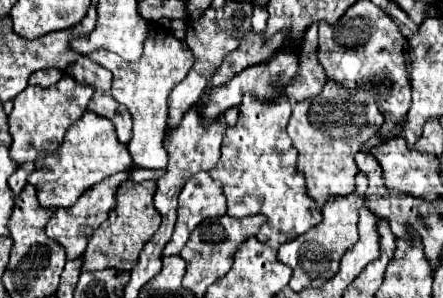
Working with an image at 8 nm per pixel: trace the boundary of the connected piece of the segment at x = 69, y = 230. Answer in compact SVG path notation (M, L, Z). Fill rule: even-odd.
M123 171L123 173L117 173L109 179L103 179L101 183L97 183L95 187L91 187L89 191L85 191L85 195L81 195L81 199L73 205L73 207L63 207L63 209L55 209L53 217L49 219L47 227L45 227L45 233L51 237L51 239L57 239L57 243L61 243L65 247L65 253L67 253L67 261L73 261L77 257L83 255L93 231L109 217L109 211L113 211L113 207L117 205L115 201L115 195L117 195L117 187L127 181L131 175L131 171Z

